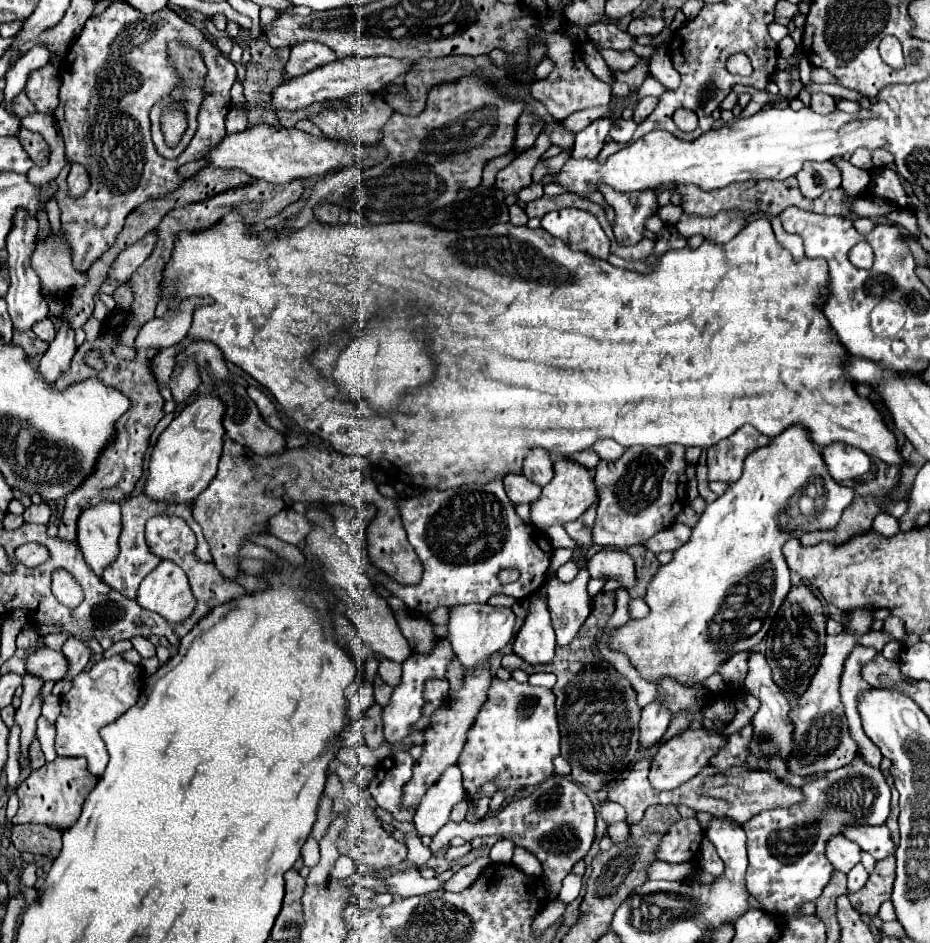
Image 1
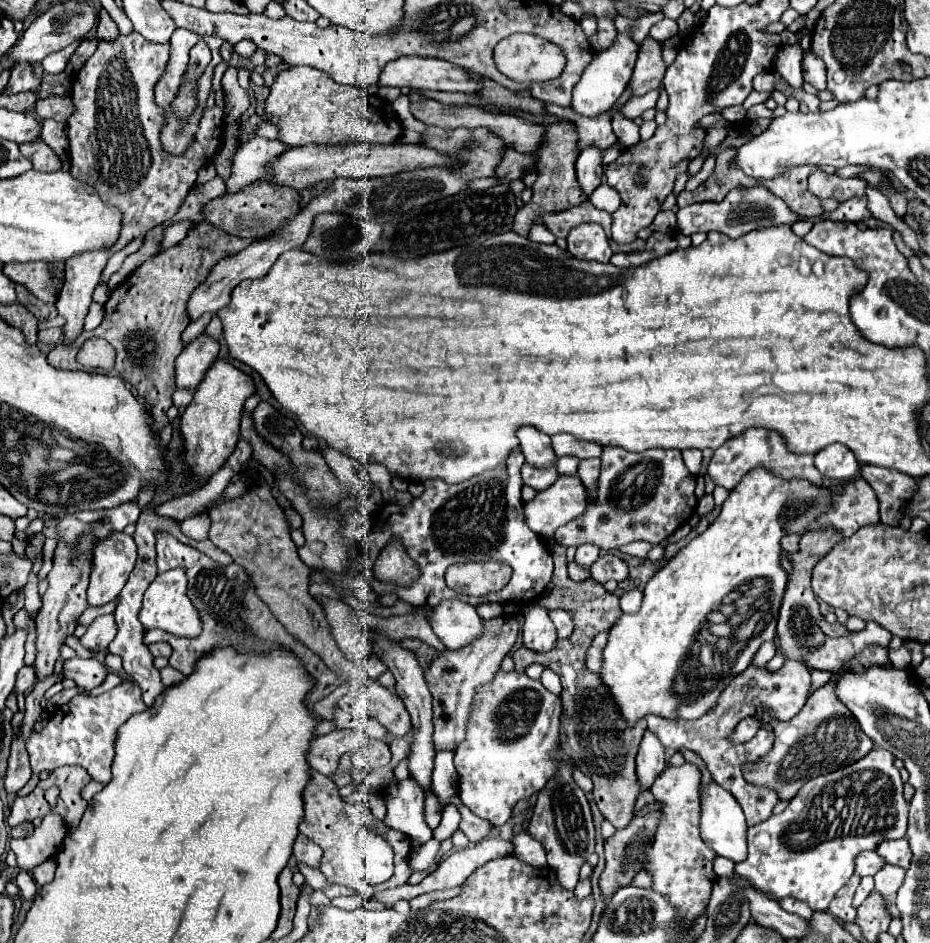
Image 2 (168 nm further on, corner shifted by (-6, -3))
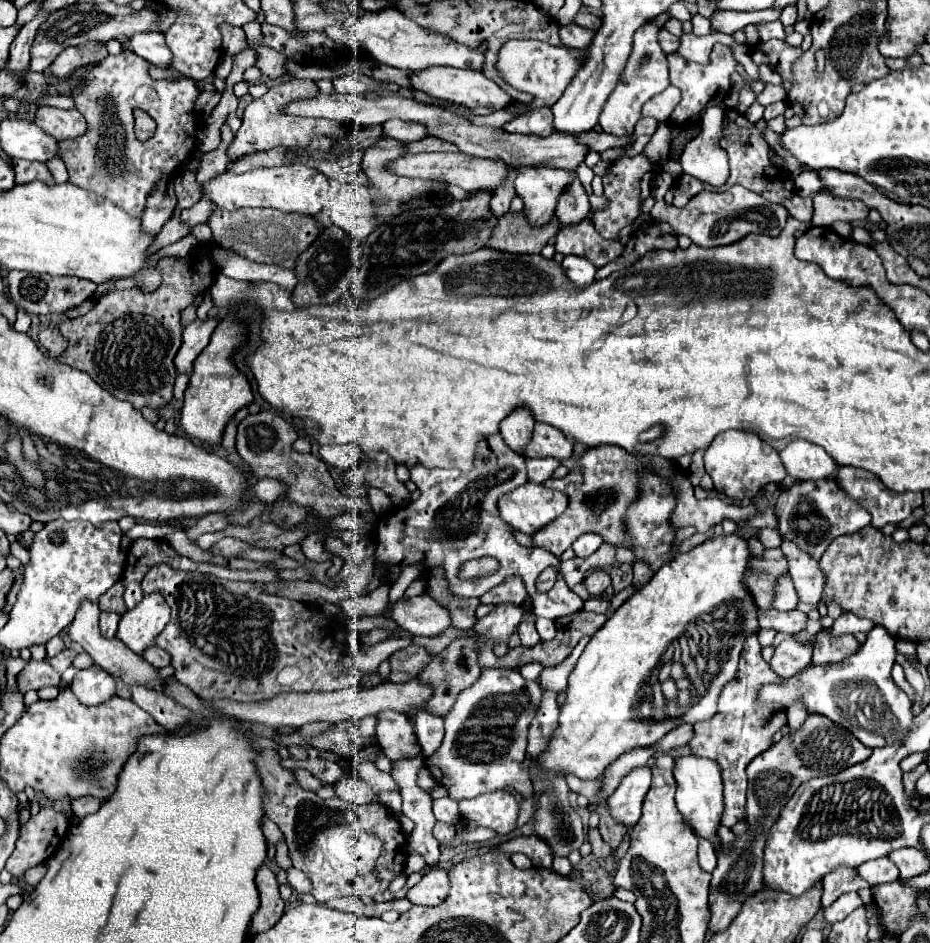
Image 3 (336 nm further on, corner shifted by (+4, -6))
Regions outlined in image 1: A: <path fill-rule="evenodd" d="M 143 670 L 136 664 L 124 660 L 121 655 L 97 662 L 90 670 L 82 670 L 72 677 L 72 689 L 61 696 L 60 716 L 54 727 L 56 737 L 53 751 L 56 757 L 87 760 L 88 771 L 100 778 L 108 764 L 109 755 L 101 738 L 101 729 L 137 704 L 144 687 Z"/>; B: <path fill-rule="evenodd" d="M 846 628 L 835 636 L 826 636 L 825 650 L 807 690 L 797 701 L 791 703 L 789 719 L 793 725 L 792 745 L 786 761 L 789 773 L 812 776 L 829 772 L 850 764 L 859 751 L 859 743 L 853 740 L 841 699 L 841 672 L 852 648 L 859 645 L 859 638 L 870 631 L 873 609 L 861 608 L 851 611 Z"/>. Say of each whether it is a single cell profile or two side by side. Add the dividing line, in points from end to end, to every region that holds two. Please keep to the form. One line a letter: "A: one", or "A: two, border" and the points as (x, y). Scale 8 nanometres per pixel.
A: one
B: one

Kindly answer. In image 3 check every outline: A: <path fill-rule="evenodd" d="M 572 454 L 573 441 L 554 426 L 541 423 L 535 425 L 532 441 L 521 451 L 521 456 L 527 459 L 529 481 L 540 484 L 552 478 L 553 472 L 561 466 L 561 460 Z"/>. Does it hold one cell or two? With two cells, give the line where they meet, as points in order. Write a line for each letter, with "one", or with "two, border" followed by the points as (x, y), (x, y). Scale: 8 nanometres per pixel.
A: two, border (527, 459), (551, 456), (560, 461)

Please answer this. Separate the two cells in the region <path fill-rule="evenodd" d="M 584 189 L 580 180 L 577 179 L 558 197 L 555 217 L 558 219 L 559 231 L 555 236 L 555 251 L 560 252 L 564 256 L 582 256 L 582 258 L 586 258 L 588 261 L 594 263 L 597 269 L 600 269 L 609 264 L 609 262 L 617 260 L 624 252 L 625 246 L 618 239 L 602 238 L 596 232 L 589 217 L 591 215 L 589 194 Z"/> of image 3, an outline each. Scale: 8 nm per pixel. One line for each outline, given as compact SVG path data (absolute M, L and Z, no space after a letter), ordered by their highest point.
M574 180L558 197L555 217L558 219L559 229L575 226L591 215L589 194L580 180Z
M590 217L575 226L559 229L555 237L556 252L564 256L582 256L594 263L597 269L617 260L625 250L620 240L600 237Z

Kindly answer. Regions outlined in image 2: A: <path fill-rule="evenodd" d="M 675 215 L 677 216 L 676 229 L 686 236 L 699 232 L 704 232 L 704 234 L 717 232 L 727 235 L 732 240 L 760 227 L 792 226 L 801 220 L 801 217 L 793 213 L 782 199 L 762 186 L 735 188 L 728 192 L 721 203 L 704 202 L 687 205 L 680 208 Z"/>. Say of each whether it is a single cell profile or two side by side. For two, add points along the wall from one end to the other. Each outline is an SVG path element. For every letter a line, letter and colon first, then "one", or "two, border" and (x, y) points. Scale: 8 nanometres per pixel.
A: one

